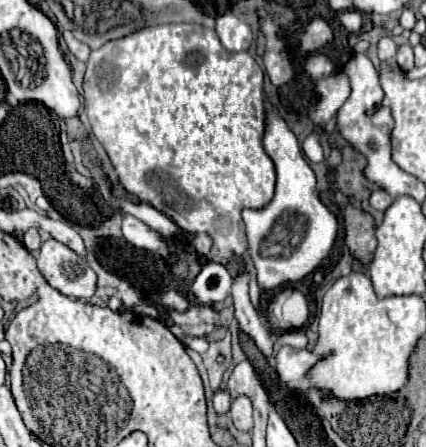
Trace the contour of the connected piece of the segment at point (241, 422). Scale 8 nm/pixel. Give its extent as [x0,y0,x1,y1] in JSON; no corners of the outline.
[230,397,252,431]

